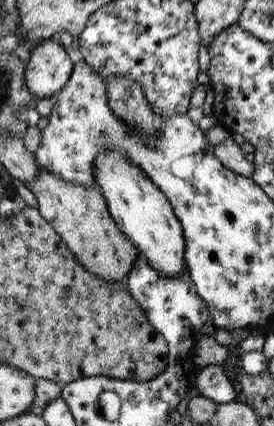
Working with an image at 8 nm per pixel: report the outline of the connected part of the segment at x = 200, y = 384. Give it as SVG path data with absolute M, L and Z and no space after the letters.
M224 364L204 367L194 383L200 390L200 397L213 400L218 405L236 400L236 390L224 370Z

